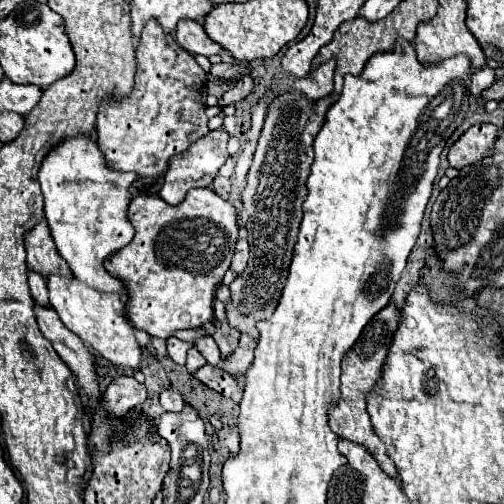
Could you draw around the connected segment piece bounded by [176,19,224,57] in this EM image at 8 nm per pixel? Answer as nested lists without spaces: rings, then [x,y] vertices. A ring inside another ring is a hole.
[[[186,19],[180,21],[178,31],[176,31],[176,41],[192,55],[210,57],[210,55],[218,55],[224,51],[220,45],[216,45],[216,41],[212,41],[206,35],[200,21],[186,21]]]

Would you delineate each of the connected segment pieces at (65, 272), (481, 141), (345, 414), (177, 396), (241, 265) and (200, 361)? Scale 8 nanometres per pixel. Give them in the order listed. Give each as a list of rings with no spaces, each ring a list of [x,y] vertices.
[[[46,221],[38,223],[28,233],[28,237],[24,237],[24,241],[26,241],[26,253],[28,253],[28,267],[32,271],[40,273],[44,279],[56,273],[60,273],[62,277],[72,277],[70,267],[56,251],[56,245],[50,237],[50,229]]]
[[[476,123],[472,125],[448,151],[448,163],[450,167],[462,169],[464,165],[476,163],[478,159],[486,157],[486,153],[492,149],[492,143],[496,139],[498,127],[492,123]]]
[[[390,301],[380,313],[376,313],[376,317],[372,317],[372,321],[364,327],[356,345],[344,355],[344,359],[342,359],[342,387],[340,387],[342,399],[334,409],[330,409],[332,431],[340,439],[348,439],[348,441],[354,441],[354,443],[366,447],[366,451],[380,463],[380,469],[392,479],[398,477],[398,471],[396,471],[392,459],[388,457],[384,443],[380,441],[380,437],[370,427],[370,417],[366,411],[366,395],[372,391],[372,387],[382,377],[382,367],[384,367],[386,355],[388,355],[388,349],[392,343],[392,335],[396,329],[398,329],[398,307],[394,301]]]
[[[166,389],[160,393],[160,403],[166,411],[182,411],[184,409],[184,395],[176,389]]]
[[[240,239],[238,245],[236,245],[236,253],[234,253],[234,259],[232,259],[230,269],[236,275],[240,275],[246,269],[246,261],[248,261],[248,241],[246,239]]]
[[[192,347],[190,351],[188,351],[188,359],[186,359],[186,369],[190,371],[190,373],[194,373],[196,369],[200,369],[202,365],[206,365],[206,361],[204,361],[204,357],[198,353],[198,349],[196,347]]]

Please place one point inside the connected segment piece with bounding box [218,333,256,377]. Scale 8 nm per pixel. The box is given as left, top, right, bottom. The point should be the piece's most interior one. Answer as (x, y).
(239, 363)

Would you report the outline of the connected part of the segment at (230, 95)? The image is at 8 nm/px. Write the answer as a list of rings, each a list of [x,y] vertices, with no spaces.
[[[240,77],[240,81],[236,81],[236,85],[232,85],[232,89],[228,89],[222,95],[218,105],[224,107],[224,105],[230,105],[230,103],[236,103],[236,101],[244,99],[252,91],[252,87],[254,87],[254,79],[252,77]]]

